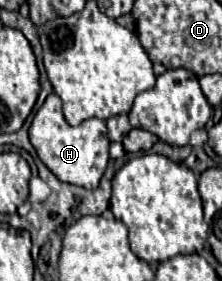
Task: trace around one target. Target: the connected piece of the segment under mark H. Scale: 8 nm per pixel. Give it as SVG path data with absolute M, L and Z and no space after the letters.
M51 93L43 107L37 111L31 127L29 127L29 139L35 147L39 159L47 165L47 169L61 181L79 185L85 189L97 189L101 175L109 161L109 137L107 137L107 125L105 121L99 121L97 117L91 117L83 121L77 127L71 127L61 111L61 99Z

